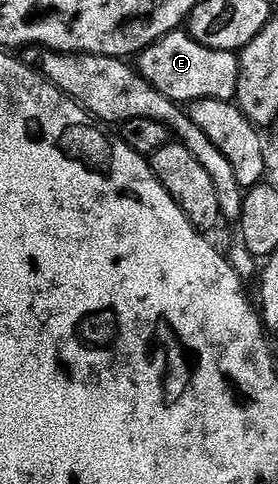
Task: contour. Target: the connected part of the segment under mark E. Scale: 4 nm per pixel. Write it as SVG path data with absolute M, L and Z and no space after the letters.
M188 30L171 31L155 41L139 55L135 66L146 81L163 97L182 105L192 105L200 99L233 101L239 85L239 58L234 52L209 48L194 39Z

